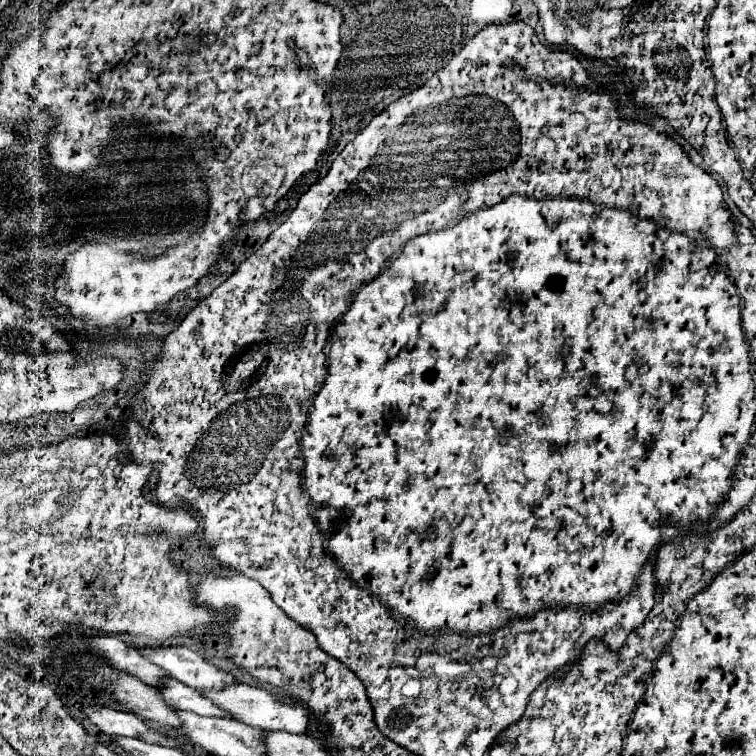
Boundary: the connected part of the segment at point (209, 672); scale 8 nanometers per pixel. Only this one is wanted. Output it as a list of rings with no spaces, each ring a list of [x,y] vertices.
[[[142,646],[136,648],[148,662],[166,670],[170,678],[176,678],[192,688],[222,688],[234,678],[210,662],[206,662],[198,652],[188,646]]]

